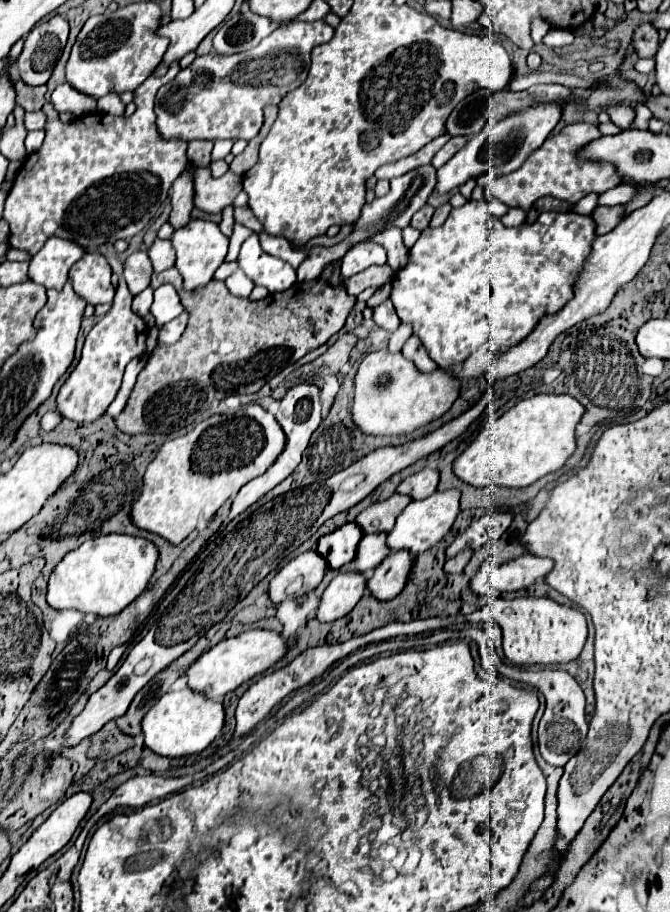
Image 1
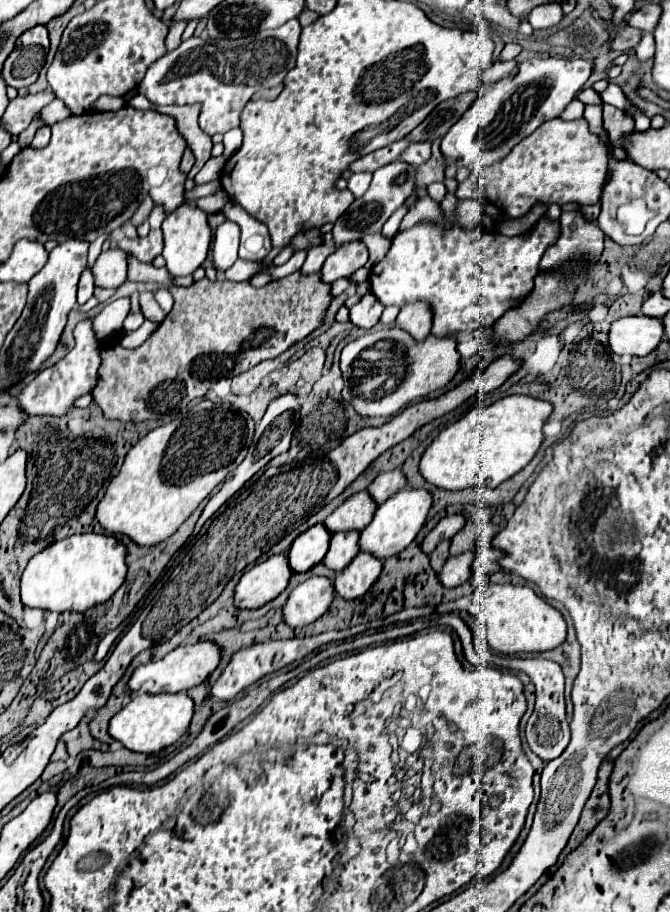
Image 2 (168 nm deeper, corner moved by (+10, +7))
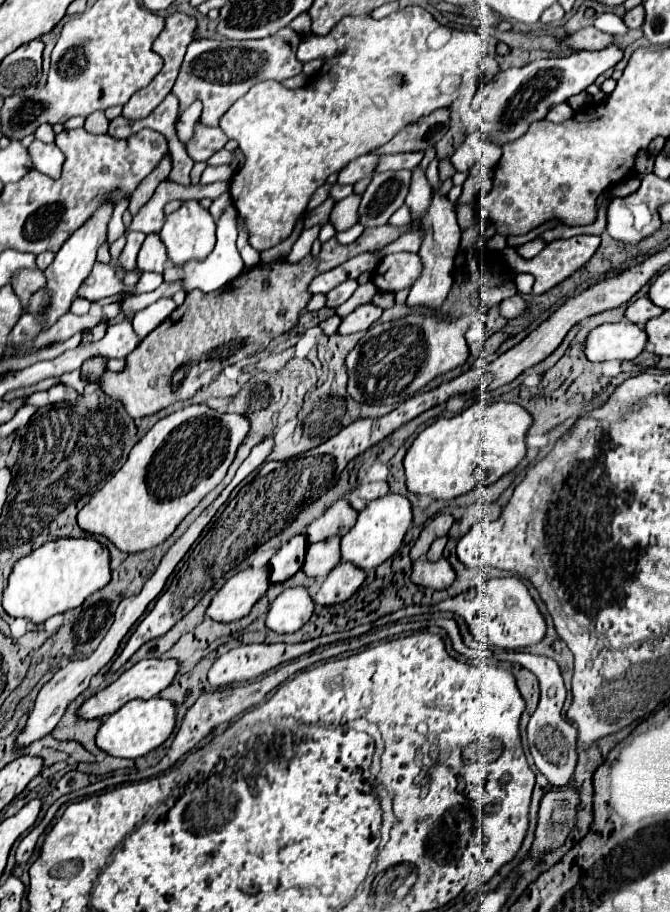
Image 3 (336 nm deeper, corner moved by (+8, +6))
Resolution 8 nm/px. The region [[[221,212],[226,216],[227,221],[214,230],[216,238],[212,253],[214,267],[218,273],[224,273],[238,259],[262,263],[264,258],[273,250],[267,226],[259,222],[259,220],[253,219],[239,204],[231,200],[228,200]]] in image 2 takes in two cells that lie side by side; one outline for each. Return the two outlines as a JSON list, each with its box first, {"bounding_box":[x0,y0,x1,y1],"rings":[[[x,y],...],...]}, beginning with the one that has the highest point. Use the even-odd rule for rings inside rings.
[{"bounding_box":[222,200,273,263],"rings":[[[228,200],[222,208],[227,221],[236,222],[241,228],[238,259],[262,263],[273,250],[267,226],[253,219],[239,204]]]},{"bounding_box":[212,221,241,273],"rings":[[[225,221],[214,233],[216,238],[212,260],[218,273],[224,273],[238,260],[241,228],[236,222]]]}]

